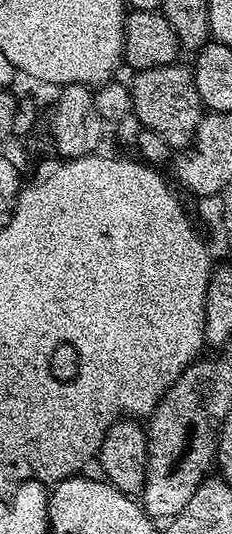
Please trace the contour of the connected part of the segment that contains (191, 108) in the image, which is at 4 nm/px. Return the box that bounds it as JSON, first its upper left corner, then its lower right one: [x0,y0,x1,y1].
[128,62,204,150]

